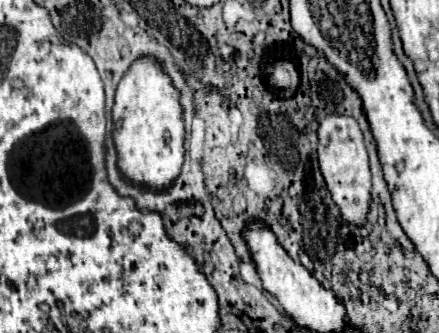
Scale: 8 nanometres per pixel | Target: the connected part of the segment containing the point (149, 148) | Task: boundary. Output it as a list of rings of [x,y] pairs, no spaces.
[[[140,56],[136,58],[126,74],[122,76],[116,102],[112,108],[114,120],[114,144],[118,150],[118,168],[122,174],[134,184],[152,184],[152,188],[168,188],[172,180],[180,174],[184,162],[184,120],[182,120],[184,106],[180,104],[180,90],[174,88],[172,78],[166,74],[162,64],[154,56]]]

